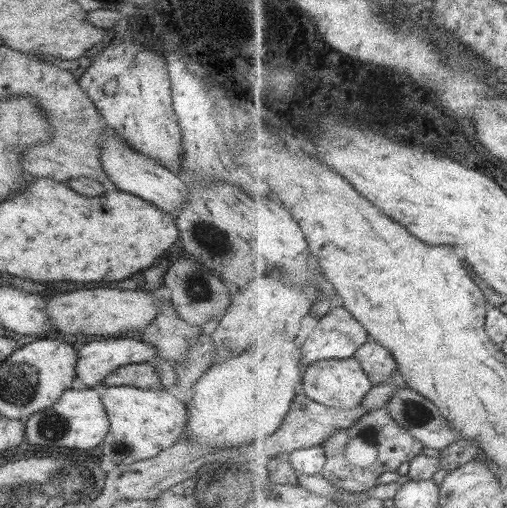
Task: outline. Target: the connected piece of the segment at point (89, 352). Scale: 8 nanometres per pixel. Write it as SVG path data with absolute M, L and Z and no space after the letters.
M110 336L77 346L75 377L88 388L99 388L101 382L117 368L128 364L156 362L153 344L131 337Z

